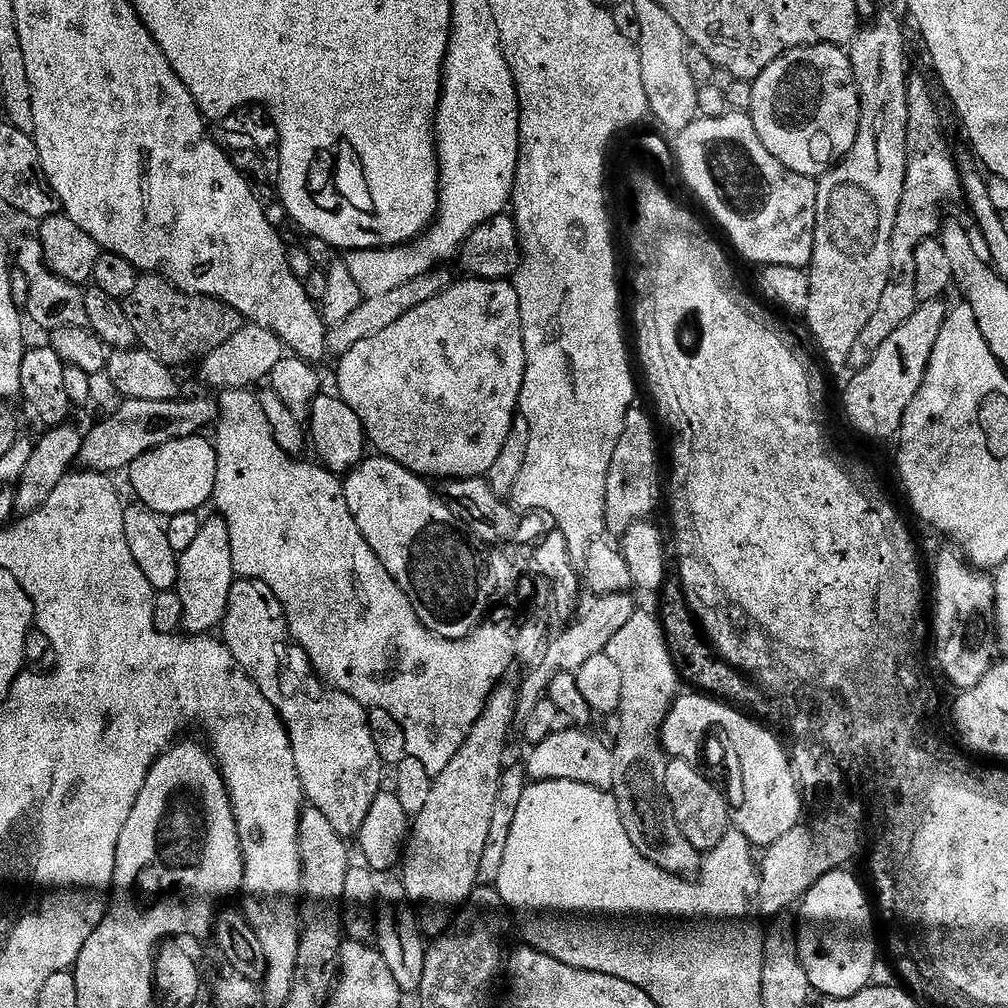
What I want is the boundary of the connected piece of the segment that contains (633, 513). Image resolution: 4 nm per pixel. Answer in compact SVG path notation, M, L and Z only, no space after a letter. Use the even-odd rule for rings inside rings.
M633 406L626 414L622 438L618 438L618 446L614 446L614 458L610 458L610 474L606 478L605 529L613 532L613 537L623 537L630 526L651 517L659 496L660 460L656 457L656 428L640 406Z

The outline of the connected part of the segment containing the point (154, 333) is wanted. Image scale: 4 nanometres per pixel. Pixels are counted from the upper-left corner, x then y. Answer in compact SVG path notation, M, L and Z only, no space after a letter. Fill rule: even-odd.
M155 274L141 275L136 281L134 290L122 303L130 326L134 326L134 334L139 347L154 354L169 366L188 364L191 360L195 360L195 362L204 360L212 351L218 349L218 346L229 341L231 336L238 333L240 328L246 324L238 310L234 310L228 304L223 304L221 300L213 300L210 296L190 296L168 283L164 277Z

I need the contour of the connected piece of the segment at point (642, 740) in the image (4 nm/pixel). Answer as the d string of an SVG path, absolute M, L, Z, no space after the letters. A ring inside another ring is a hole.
M638 610L610 638L607 654L613 660L614 666L618 666L622 674L622 698L618 709L620 716L620 733L616 736L616 744L611 745L612 757L614 758L614 786L610 789L612 797L618 802L618 810L622 814L622 822L626 826L626 834L630 834L630 842L638 846L638 850L654 866L666 870L675 876L692 878L700 871L702 853L692 845L690 838L682 834L682 826L674 818L674 810L668 801L666 794L666 766L669 762L669 755L660 743L660 728L664 725L664 718L676 701L678 689L682 681L676 675L676 667L670 658L670 650L666 646L664 631L660 628L659 619L644 610Z

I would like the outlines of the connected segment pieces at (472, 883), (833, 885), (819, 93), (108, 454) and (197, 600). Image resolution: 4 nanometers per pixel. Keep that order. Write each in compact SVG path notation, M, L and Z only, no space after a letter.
M510 680L501 681L497 684L495 690L488 696L487 706L484 707L480 713L479 720L474 724L470 730L470 734L467 735L466 742L460 744L457 747L454 758L450 760L446 769L442 770L442 774L433 777L433 782L430 790L430 795L424 805L424 809L420 811L420 814L413 817L408 836L408 843L405 845L404 854L400 863L400 871L402 870L401 883L406 886L406 892L408 900L411 901L414 908L417 910L417 916L420 917L420 926L423 929L425 935L430 938L435 938L448 928L450 920L449 916L468 902L472 897L473 890L478 886L478 868L480 859L483 855L485 843L487 841L487 835L490 833L490 825L493 817L493 807L496 803L496 796L498 794L499 782L504 771L504 750L506 748L506 742L510 734L510 728L514 722L514 718L518 716L518 688Z
M848 870L828 872L803 896L799 910L796 941L813 993L850 998L869 987L876 972L876 940L872 937L872 908L863 886Z
M815 44L795 48L779 56L757 80L751 81L754 102L750 115L762 146L794 174L819 178L845 159L848 151L855 149L860 136L860 91L854 78L851 55L839 44Z
M184 399L166 402L124 400L121 408L113 416L106 417L101 424L94 425L89 432L86 432L84 445L80 450L79 463L89 472L123 473L135 460L142 458L142 454L158 446L166 446L166 442L171 440L203 433L211 429L219 420L220 406L215 399Z
M213 517L201 523L193 545L179 555L178 582L174 591L182 602L181 627L189 635L203 635L213 631L214 626L221 625L229 604L230 590L236 579L229 526L223 517Z

